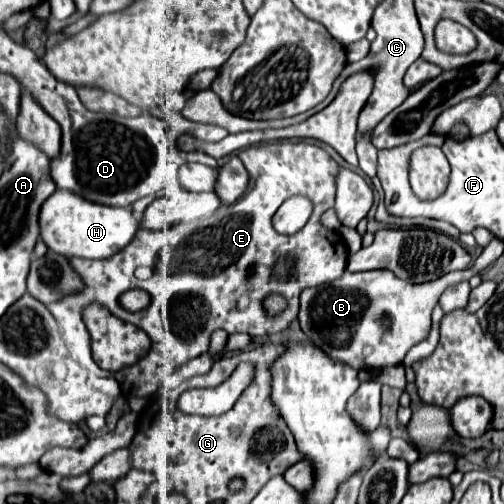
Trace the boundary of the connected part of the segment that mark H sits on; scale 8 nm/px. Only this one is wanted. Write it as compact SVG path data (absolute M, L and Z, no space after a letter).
M56 190L56 194L52 194L52 198L40 208L40 238L48 250L64 254L66 258L110 258L134 238L136 230L138 220L132 214L132 205L94 204L68 190Z

